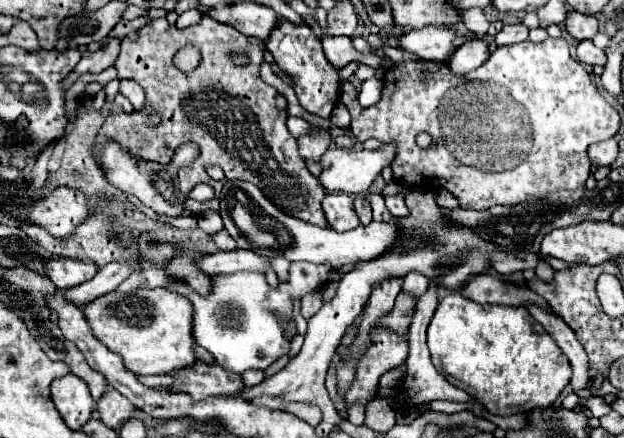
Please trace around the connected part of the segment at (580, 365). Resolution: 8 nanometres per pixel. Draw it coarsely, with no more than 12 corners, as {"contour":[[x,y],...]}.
{"contour":[[524,305],[572,365],[572,387],[588,383],[588,359],[574,331],[540,305]]}

